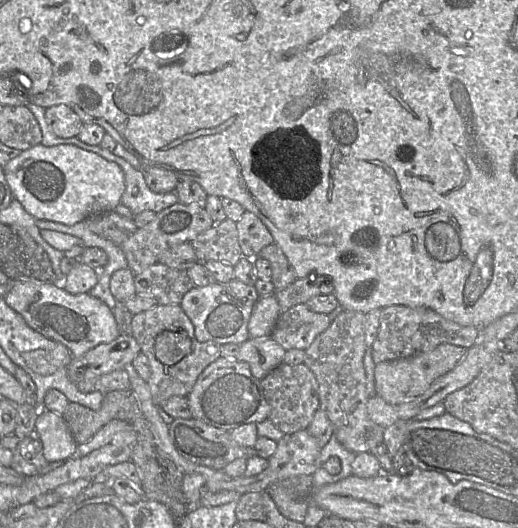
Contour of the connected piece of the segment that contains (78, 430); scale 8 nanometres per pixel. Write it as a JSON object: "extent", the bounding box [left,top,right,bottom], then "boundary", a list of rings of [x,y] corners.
{"extent":[63,399,119,443],"boundary":[[[104,399],[98,411],[69,402],[63,417],[76,443],[88,442],[103,426],[117,419],[119,407]]]}

